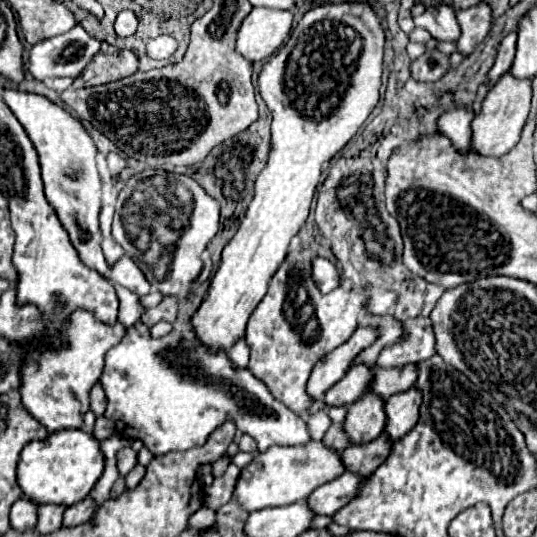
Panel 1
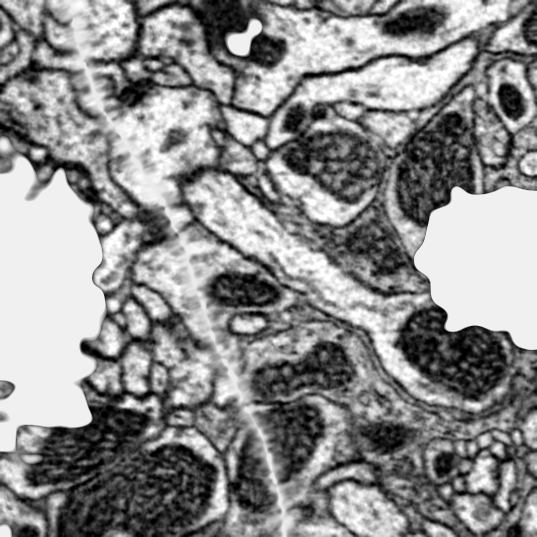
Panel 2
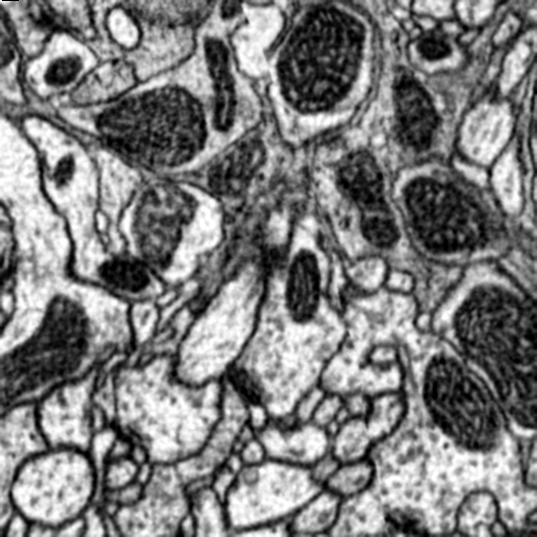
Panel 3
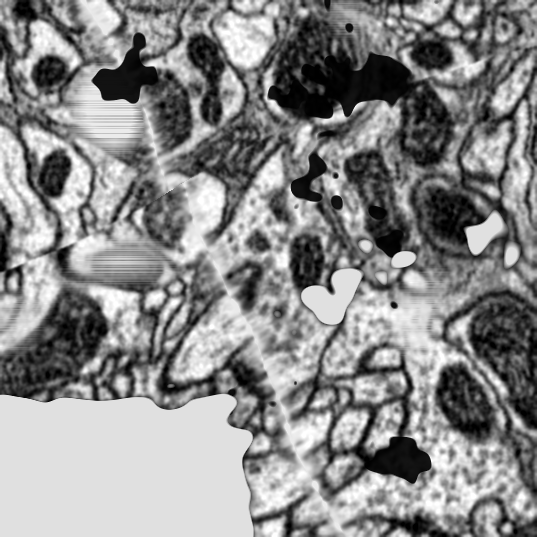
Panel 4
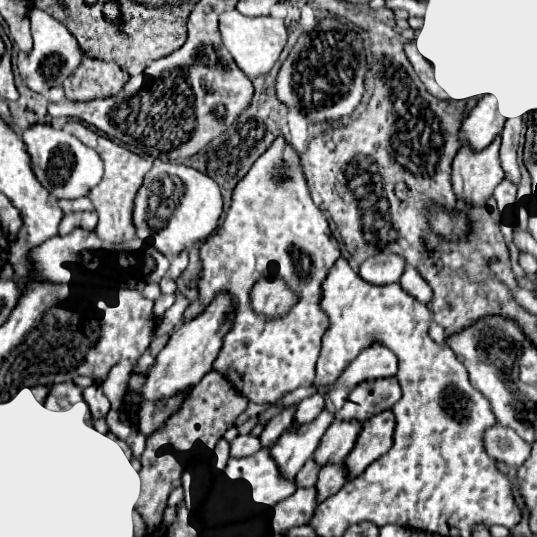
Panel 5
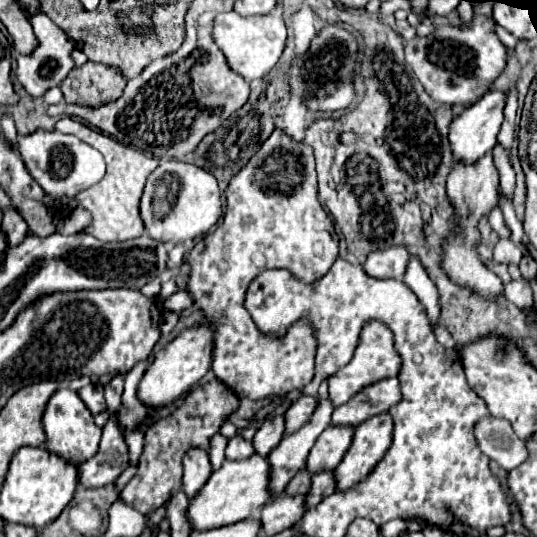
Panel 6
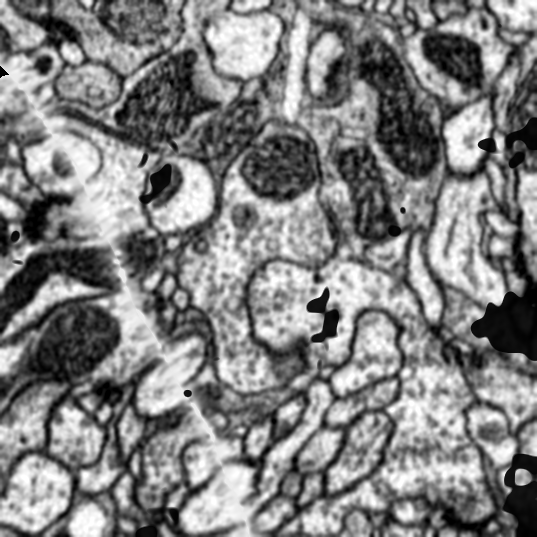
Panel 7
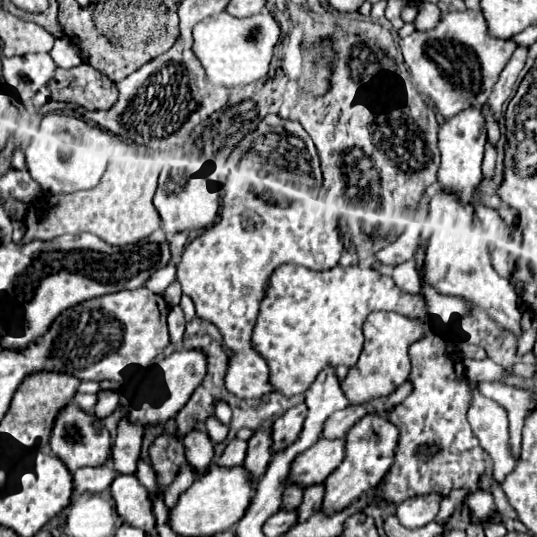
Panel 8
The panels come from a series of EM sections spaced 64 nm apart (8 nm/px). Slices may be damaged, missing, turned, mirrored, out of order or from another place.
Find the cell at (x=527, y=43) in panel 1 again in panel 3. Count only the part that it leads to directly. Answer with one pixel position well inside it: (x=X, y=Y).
(x=517, y=63)

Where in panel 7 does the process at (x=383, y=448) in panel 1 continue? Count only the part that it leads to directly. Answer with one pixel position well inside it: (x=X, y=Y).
(x=313, y=486)

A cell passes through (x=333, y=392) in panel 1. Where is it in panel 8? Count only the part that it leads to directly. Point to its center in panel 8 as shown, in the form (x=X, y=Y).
(x=286, y=430)

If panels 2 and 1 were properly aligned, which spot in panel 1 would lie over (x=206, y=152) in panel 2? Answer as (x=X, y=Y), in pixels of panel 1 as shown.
(x=169, y=347)

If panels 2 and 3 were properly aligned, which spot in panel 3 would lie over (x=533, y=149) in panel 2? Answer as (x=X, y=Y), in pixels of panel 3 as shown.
(x=113, y=35)

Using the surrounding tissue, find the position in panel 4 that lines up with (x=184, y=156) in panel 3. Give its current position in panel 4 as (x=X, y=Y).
(x=170, y=146)

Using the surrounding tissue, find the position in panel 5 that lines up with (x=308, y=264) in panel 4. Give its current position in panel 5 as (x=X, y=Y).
(x=302, y=271)

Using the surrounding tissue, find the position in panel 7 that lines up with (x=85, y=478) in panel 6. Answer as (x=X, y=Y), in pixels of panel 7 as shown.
(x=87, y=482)

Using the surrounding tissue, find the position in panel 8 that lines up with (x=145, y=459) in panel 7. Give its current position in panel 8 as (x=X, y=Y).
(x=148, y=456)

